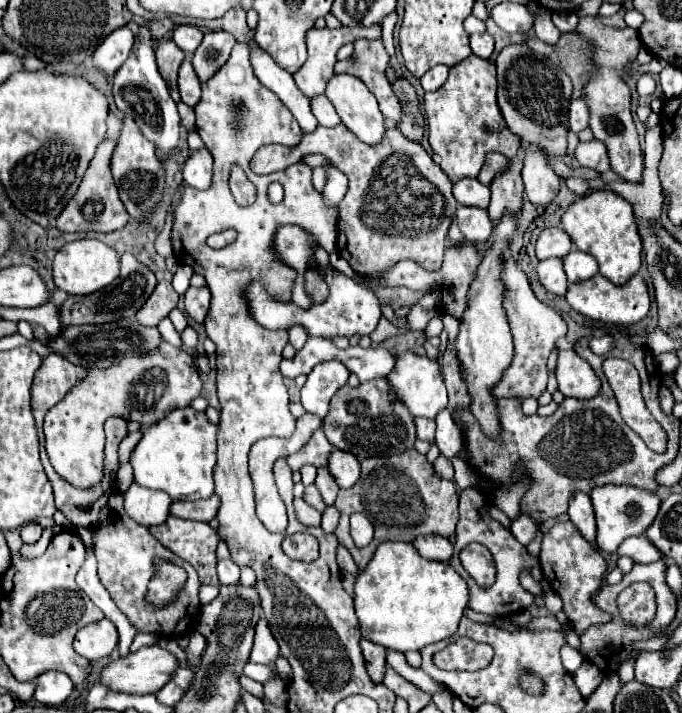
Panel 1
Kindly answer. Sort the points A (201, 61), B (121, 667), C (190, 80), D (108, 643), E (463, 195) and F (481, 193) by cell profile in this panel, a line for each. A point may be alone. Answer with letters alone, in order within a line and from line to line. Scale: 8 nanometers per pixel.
A
B
C
D
E F

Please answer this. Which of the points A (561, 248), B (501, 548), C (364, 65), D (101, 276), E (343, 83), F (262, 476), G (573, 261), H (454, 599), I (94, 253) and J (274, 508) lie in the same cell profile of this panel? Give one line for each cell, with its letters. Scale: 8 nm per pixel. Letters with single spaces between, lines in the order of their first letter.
A
B
C
D I
E
F J
G
H

